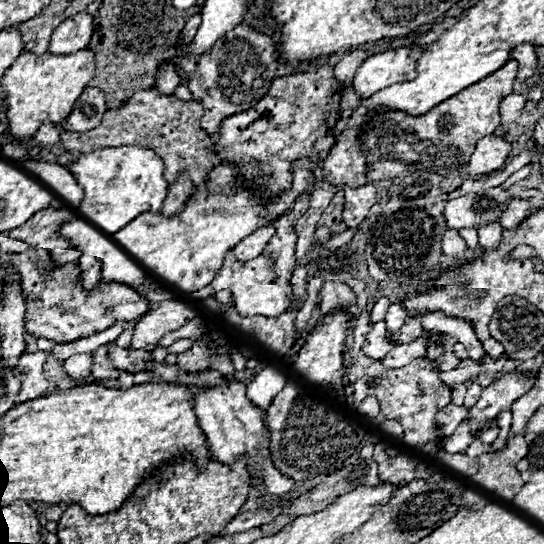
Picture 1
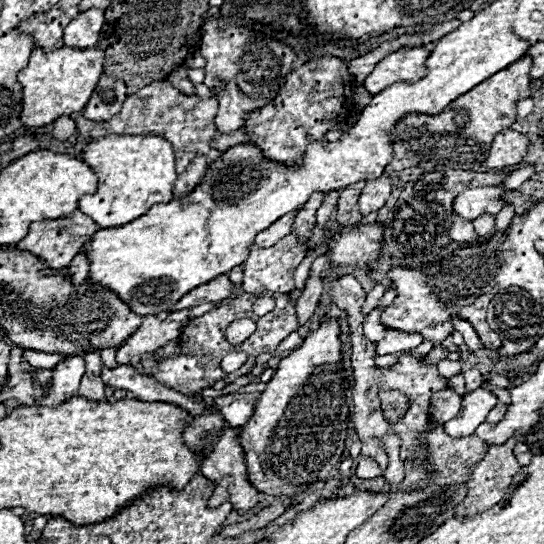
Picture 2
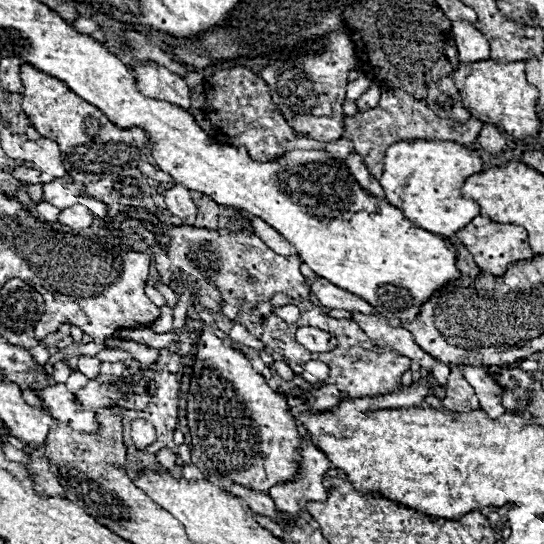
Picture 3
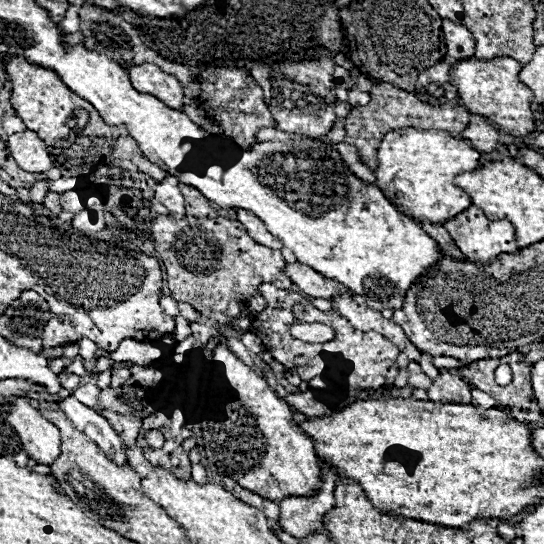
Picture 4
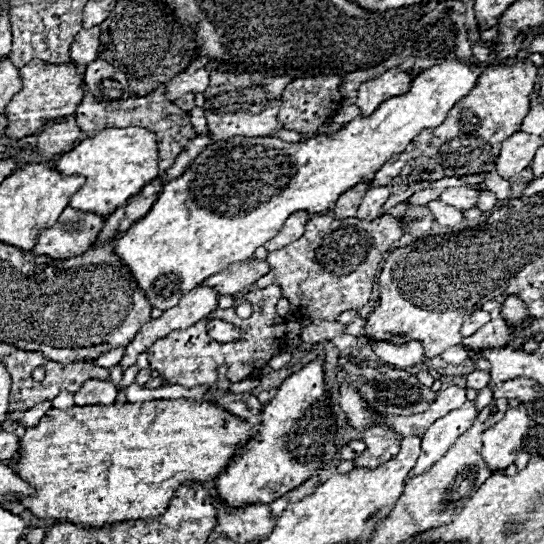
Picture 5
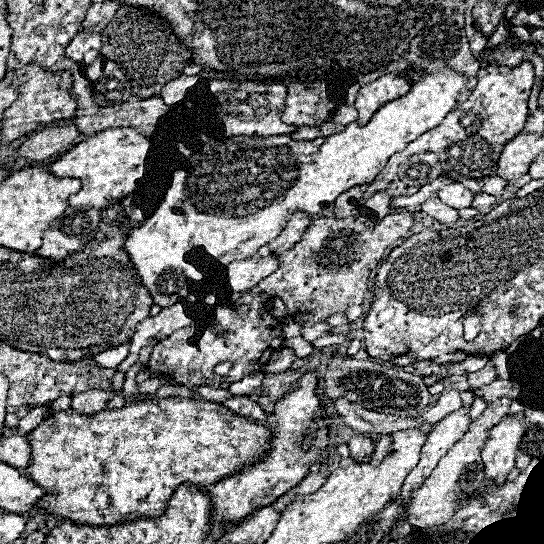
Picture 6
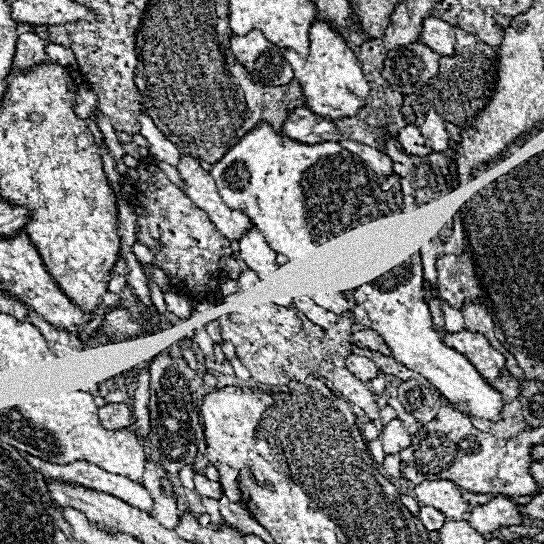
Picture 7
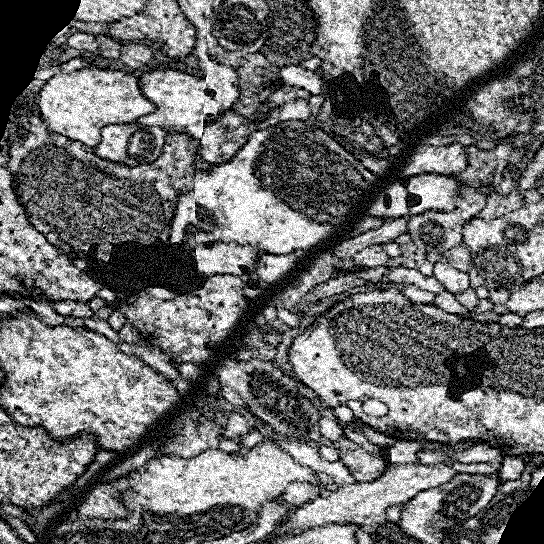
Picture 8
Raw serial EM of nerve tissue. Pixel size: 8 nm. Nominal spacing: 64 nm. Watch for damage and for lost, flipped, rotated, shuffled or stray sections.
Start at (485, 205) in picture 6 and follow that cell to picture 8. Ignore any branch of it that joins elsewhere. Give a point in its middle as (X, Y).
(468, 301)

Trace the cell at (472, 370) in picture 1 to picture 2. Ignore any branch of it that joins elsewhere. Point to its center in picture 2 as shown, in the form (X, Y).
(447, 368)

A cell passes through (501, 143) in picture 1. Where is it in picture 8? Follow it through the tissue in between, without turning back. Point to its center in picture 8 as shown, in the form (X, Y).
(535, 295)

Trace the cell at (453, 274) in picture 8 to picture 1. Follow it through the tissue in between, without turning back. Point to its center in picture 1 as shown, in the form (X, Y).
(476, 211)

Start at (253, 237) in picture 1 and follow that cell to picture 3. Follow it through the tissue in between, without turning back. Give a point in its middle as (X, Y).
(267, 234)

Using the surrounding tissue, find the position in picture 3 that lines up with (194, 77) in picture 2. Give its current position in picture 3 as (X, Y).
(360, 85)

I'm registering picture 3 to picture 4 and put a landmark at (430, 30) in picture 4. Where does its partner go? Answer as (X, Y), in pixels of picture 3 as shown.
(441, 38)

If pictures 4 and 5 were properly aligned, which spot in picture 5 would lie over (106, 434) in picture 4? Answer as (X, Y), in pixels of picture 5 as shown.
(437, 434)

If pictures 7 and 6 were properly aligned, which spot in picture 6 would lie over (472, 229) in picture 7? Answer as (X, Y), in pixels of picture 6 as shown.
(270, 78)

